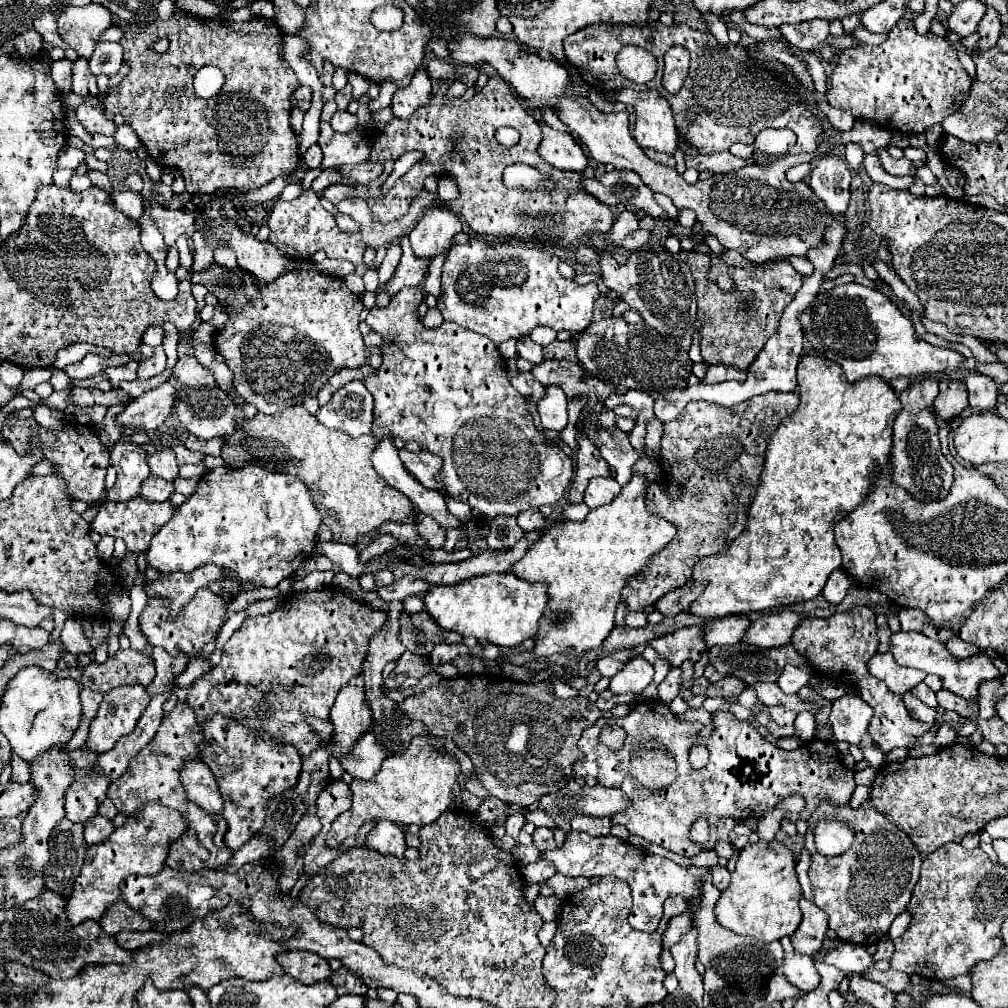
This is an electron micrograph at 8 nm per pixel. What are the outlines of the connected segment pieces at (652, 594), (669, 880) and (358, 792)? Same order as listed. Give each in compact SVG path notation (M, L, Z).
M796 391L762 393L758 397L752 397L750 401L742 401L734 407L720 407L714 403L698 401L698 403L690 403L686 407L684 415L678 417L678 421L670 421L664 425L660 461L662 461L662 467L664 467L664 463L668 465L672 481L684 487L684 495L680 499L672 501L664 493L662 485L652 483L648 489L646 507L652 513L674 523L678 533L672 539L672 543L668 543L660 553L656 553L650 559L650 565L646 565L646 569L642 569L642 573L638 573L638 577L632 577L628 581L626 589L622 589L622 599L616 609L618 627L624 627L624 617L630 611L642 611L644 607L654 605L670 589L686 585L692 577L692 569L694 569L696 561L700 561L706 555L714 555L714 553L726 549L746 529L746 521L748 521L748 513L750 513L750 507L752 507L752 501L756 495L756 487L760 485L760 475L764 469L768 441L770 441L772 433L776 431L776 427L798 409L798 403L800 403L800 395Z
M570 831L566 835L566 841L562 849L548 851L544 857L554 863L556 871L566 877L606 877L614 875L618 879L624 879L630 889L634 891L634 905L630 911L630 925L634 929L654 933L658 929L658 923L662 919L662 903L670 895L684 895L686 901L698 899L704 887L704 881L710 873L706 867L698 865L678 865L670 859L646 853L640 847L628 845L612 835L608 837L592 837L582 831Z
M414 737L408 749L400 755L386 757L382 761L382 769L370 781L354 779L350 783L352 791L352 807L342 813L334 823L332 831L328 833L328 845L338 847L346 837L356 835L364 821L370 819L388 819L394 823L408 823L408 825L428 825L446 813L452 803L452 787L458 783L458 761L448 751L440 751L434 745L432 737Z

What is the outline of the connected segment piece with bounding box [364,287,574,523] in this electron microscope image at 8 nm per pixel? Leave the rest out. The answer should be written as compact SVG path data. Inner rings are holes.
M402 289L394 295L386 309L374 307L366 323L384 337L382 365L376 375L364 381L374 395L374 425L372 435L384 437L392 433L404 441L416 441L424 451L442 459L442 471L436 477L438 485L452 499L458 499L470 509L480 511L484 523L496 515L518 515L530 507L556 505L572 479L572 459L546 443L546 437L534 427L532 415L526 409L526 399L510 385L506 363L496 345L478 333L470 333L454 323L442 323L438 329L426 329L416 319L416 307L422 301L422 291Z

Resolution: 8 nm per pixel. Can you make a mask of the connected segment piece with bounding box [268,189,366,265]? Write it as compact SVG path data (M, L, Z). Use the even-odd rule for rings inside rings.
M312 189L302 191L302 195L292 201L284 201L284 199L276 201L268 217L268 227L270 227L270 237L268 237L270 243L274 243L290 259L312 259L316 251L324 251L326 257L330 259L344 259L350 261L352 265L364 263L366 245L362 241L362 235L342 233L336 227L332 213L328 213L320 205L320 195L314 193Z

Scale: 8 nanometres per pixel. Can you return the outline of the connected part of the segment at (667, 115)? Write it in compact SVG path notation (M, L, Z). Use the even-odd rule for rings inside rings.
M620 89L616 93L616 101L628 103L634 107L636 123L634 123L634 139L642 149L654 149L662 153L674 153L678 147L678 129L674 123L674 113L670 103L656 91L634 91Z

